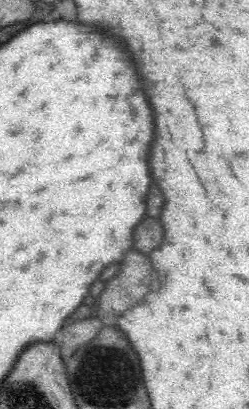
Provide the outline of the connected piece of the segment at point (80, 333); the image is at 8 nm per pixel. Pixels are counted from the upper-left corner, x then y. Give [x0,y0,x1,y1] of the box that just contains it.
[52,318,103,363]

